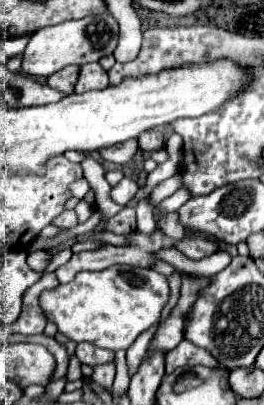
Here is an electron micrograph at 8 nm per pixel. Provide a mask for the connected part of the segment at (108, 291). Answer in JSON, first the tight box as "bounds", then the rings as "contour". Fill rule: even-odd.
{"bounds":[41,266,169,350],"contour":[[[111,266],[105,272],[83,272],[69,284],[61,284],[55,290],[45,290],[41,294],[43,310],[47,320],[55,322],[59,332],[75,342],[91,342],[99,348],[107,350],[127,350],[139,334],[149,330],[161,320],[161,312],[169,302],[169,282],[163,274],[155,270],[135,270],[131,266]]]}

